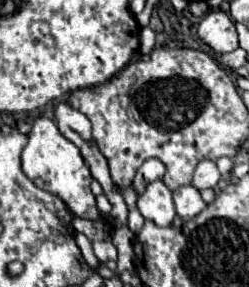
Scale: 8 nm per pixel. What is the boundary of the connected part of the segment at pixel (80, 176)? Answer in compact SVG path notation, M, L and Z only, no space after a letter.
M39 117L29 131L29 143L23 149L21 155L21 165L25 175L43 191L53 193L55 197L59 197L67 209L81 219L101 219L97 203L95 203L95 195L89 189L89 183L93 181L89 167L85 165L81 151L61 135L61 131L57 129L55 121L47 119L47 117Z

